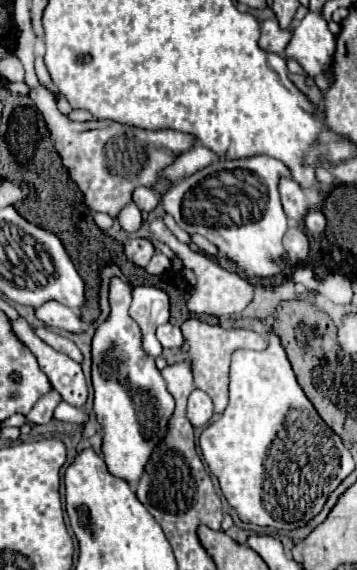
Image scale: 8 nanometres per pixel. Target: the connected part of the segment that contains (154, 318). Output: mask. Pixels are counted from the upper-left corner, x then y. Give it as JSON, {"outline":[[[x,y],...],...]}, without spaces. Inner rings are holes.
{"outline":[[[138,286],[132,292],[130,316],[142,328],[142,344],[150,356],[160,356],[162,346],[156,338],[156,328],[166,324],[170,318],[170,304],[166,292],[154,286]]]}

